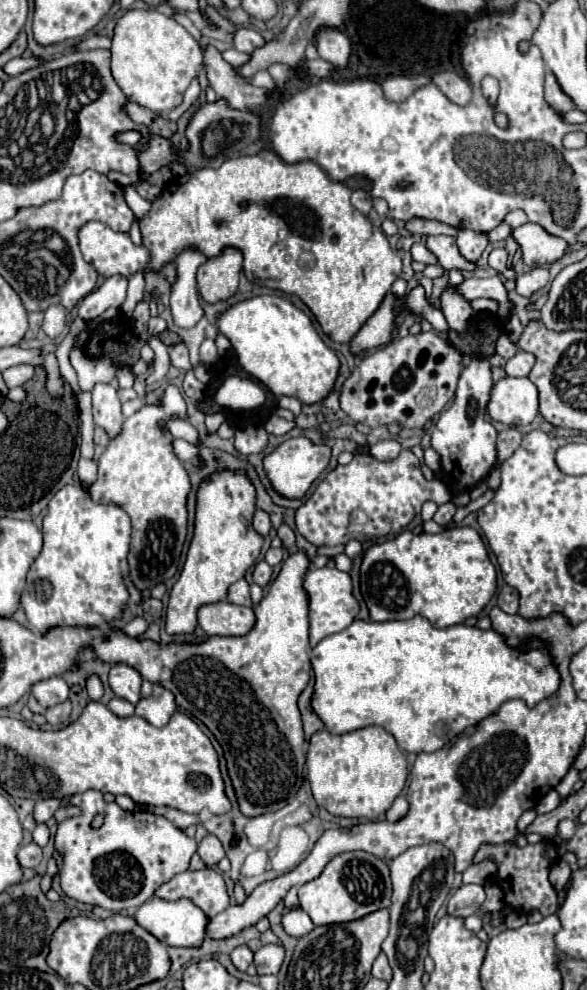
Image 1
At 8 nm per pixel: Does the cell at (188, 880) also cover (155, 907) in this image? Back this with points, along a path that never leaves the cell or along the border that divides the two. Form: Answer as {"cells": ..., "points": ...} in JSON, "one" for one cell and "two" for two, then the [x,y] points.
{"cells":"two","points":[[155,895],[167,899],[167,901],[178,901],[182,898],[192,899],[195,905],[203,909],[210,918]]}

